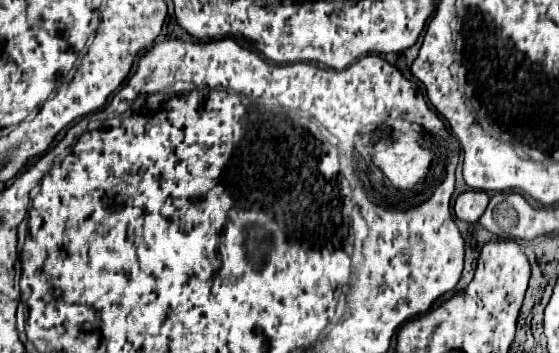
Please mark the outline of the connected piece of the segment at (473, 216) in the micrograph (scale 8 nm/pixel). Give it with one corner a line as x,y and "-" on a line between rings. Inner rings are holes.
466,191
462,195
458,195
456,203
454,203
454,213
458,219
466,221
466,223
476,223
482,213
488,207
488,193
480,193
480,191

